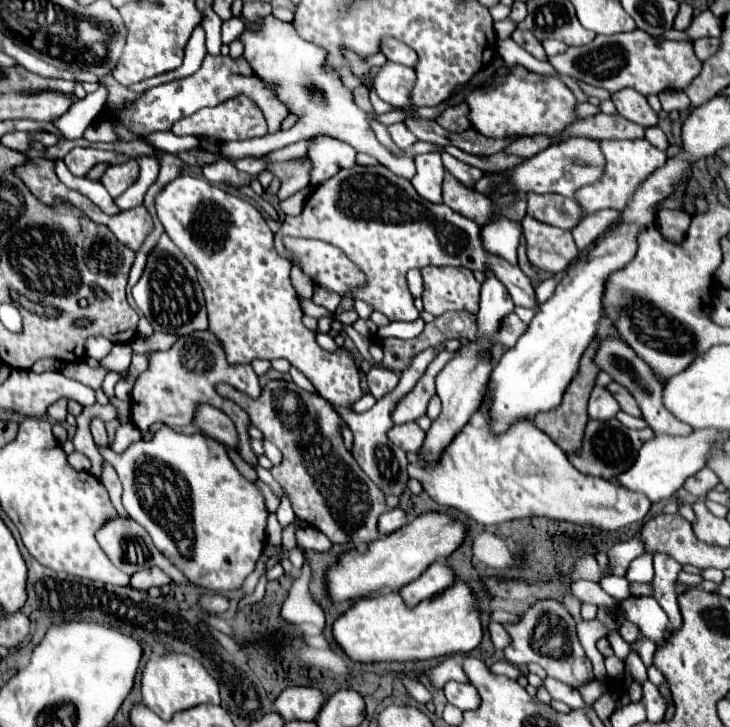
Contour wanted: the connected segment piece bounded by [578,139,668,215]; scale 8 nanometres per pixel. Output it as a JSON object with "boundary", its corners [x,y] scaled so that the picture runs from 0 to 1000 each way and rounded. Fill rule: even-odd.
{"boundary":[[[866,191],[866,194],[825,194],[825,208],[830,216],[830,238],[825,249],[816,249],[814,254],[803,254],[792,263],[795,285],[803,290],[803,296],[811,296],[825,287],[855,287],[868,263],[904,230],[912,227],[912,210],[896,205],[885,191]]]}

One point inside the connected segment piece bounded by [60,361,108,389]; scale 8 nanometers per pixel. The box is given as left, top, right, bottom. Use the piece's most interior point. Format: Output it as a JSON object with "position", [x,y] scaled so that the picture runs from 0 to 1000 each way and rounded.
{"position":[110,510]}

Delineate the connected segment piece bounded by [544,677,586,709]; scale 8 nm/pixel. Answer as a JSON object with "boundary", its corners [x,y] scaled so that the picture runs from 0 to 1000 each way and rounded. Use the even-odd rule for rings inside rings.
{"boundary":[[[748,931],[745,942],[748,942],[751,953],[756,956],[756,961],[775,967],[781,975],[795,975],[795,972],[803,972],[789,945],[781,945],[781,942],[775,942],[775,939],[764,937],[764,934],[753,934],[753,931]]]}

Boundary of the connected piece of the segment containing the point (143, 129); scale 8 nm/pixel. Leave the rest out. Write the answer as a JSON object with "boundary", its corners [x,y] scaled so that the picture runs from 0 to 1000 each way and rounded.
{"boundary":[[[282,76],[277,92],[266,103],[260,103],[249,111],[233,111],[233,114],[222,114],[216,120],[208,120],[208,122],[197,125],[184,142],[173,144],[173,150],[145,150],[142,147],[140,155],[134,158],[134,164],[129,164],[121,172],[121,177],[115,180],[115,191],[159,197],[159,194],[164,194],[164,188],[159,183],[159,172],[167,172],[178,183],[197,191],[200,186],[214,183],[214,180],[233,180],[244,164],[258,161],[263,155],[268,155],[271,150],[293,147],[293,144],[299,144],[315,133],[323,133],[323,131],[337,131],[353,142],[353,147],[359,150],[359,155],[364,161],[367,183],[384,180],[384,172],[395,158],[395,147],[378,133],[375,120],[362,114],[356,106],[351,106],[351,100],[345,98],[342,87],[334,78],[318,81],[315,76],[296,76],[296,78]]]}

